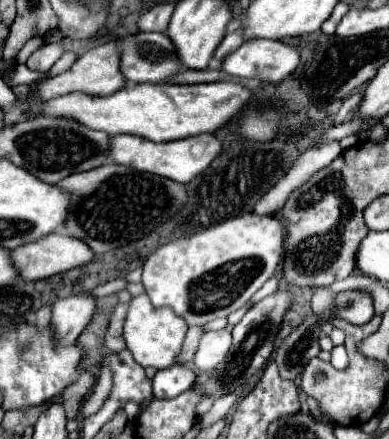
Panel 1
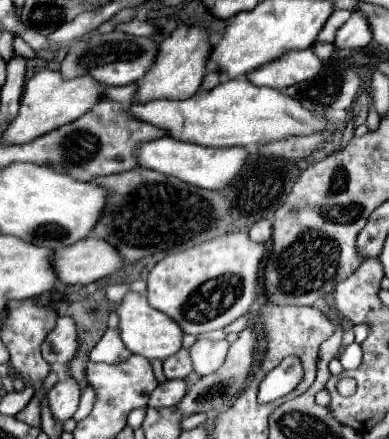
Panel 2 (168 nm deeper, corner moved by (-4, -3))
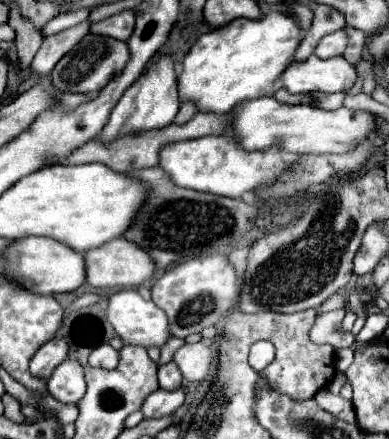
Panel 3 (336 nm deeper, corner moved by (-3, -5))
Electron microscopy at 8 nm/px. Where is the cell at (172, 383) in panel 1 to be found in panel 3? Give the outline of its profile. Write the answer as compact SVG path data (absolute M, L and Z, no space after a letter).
M181 388L177 390L155 390L153 394L149 394L141 406L141 412L145 418L159 418L159 416L167 416L173 414L185 400L185 394Z

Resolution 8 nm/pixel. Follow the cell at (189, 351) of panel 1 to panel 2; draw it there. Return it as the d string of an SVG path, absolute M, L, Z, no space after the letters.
M178 350L172 358L164 360L164 376L166 380L174 378L186 378L192 372L192 360L188 358L188 350Z

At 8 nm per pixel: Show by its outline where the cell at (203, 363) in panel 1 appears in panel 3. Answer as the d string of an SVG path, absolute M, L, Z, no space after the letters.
M203 342L197 344L183 344L173 360L179 364L179 370L187 380L203 380L209 374L211 360L213 360L213 350L205 346Z

